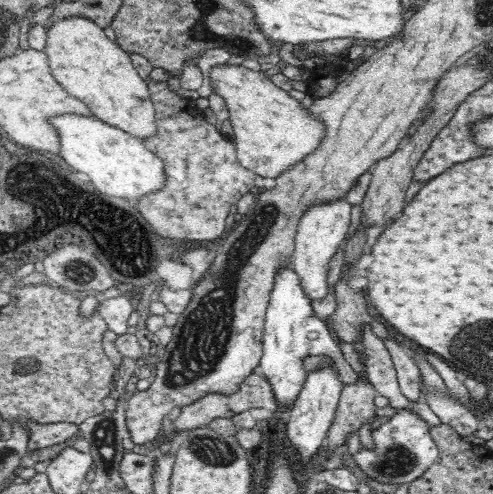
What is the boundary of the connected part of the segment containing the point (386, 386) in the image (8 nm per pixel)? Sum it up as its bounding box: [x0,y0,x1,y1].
[362,324,442,426]

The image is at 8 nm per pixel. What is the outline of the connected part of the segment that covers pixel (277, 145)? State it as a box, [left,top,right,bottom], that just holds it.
[208,64,324,179]

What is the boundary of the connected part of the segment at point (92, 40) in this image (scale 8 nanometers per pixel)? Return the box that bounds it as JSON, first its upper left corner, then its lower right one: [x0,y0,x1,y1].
[43,16,156,140]

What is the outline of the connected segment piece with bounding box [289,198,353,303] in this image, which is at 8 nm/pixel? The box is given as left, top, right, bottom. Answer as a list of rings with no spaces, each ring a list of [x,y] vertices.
[[[341,198],[340,200],[330,200],[330,202],[316,202],[308,206],[308,210],[303,213],[297,224],[294,252],[289,256],[293,270],[301,279],[301,286],[304,293],[315,303],[325,296],[328,291],[327,286],[327,263],[328,258],[339,250],[340,243],[343,242],[350,228],[352,220],[351,209],[353,205]]]

